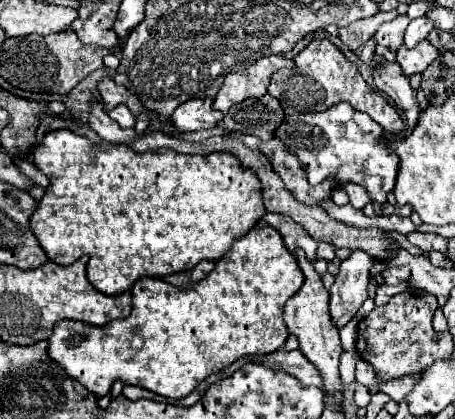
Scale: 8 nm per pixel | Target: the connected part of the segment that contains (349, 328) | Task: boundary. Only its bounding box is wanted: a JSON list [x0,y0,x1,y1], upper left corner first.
[339,318,357,350]

